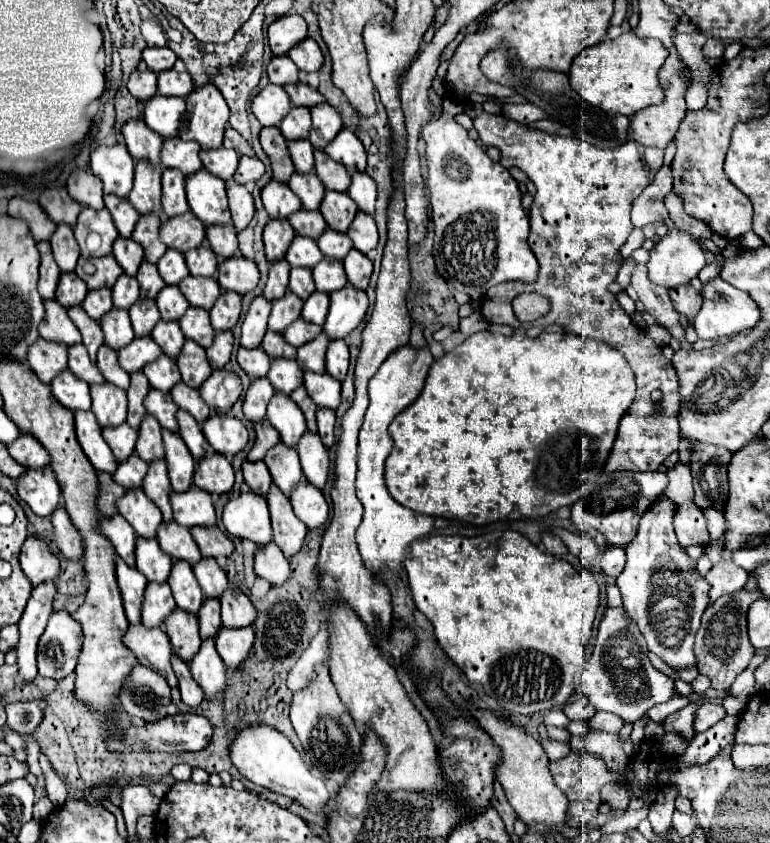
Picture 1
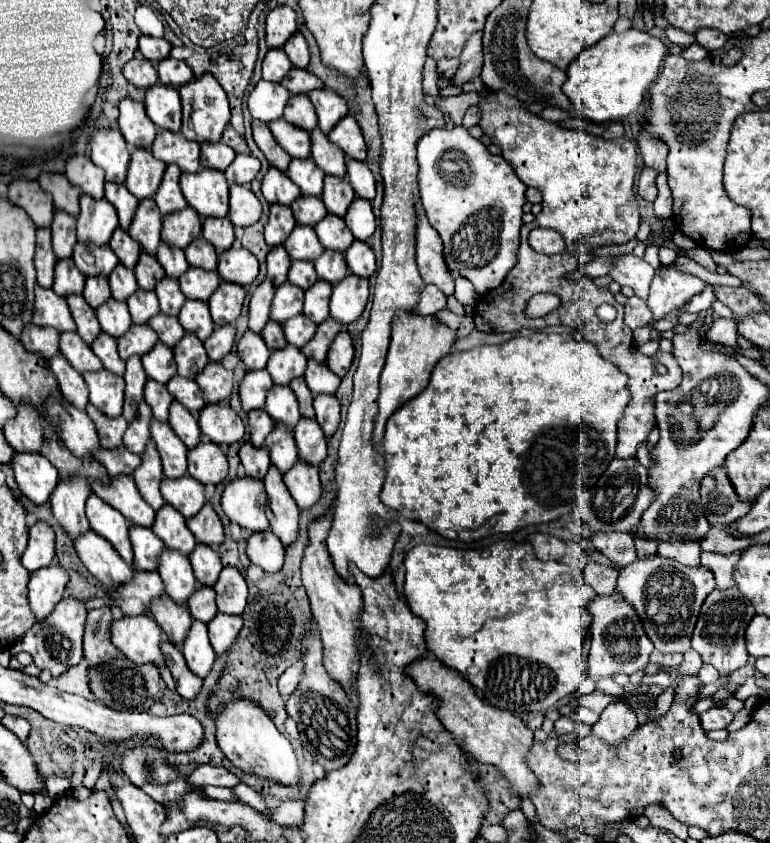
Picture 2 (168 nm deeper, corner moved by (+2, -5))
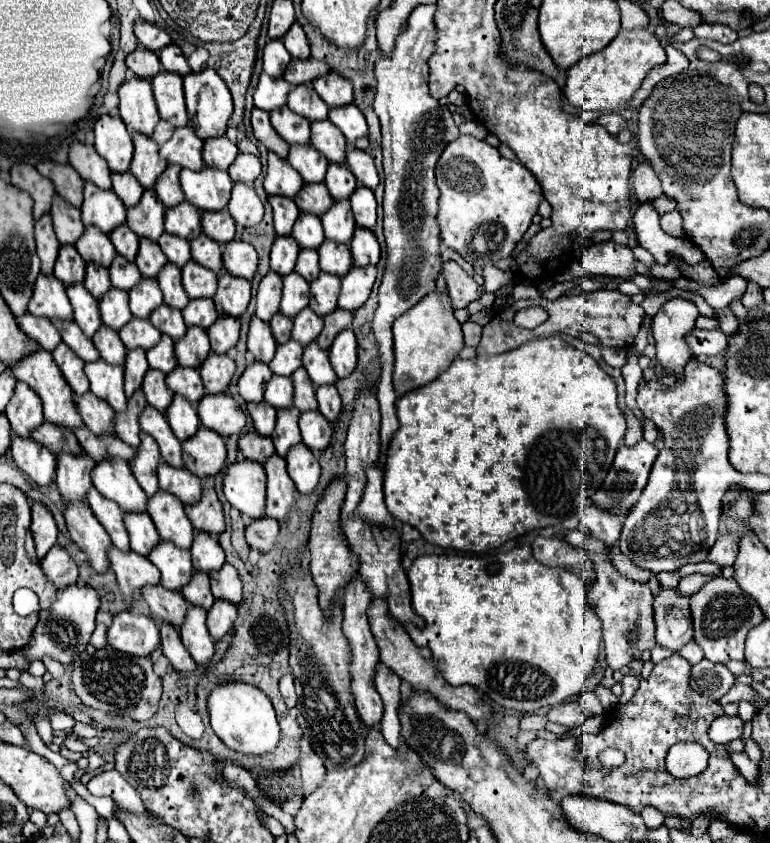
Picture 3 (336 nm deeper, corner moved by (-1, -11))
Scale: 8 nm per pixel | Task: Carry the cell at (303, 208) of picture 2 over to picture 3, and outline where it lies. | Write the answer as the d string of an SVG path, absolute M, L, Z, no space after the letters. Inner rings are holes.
M304 183L304 187L294 195L294 203L300 211L324 215L332 205L332 195L324 183Z

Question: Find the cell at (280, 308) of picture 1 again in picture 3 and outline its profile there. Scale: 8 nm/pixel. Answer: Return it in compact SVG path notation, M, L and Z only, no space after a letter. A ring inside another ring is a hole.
M296 271L286 275L280 313L294 317L294 315L298 315L298 311L302 311L308 305L308 299L310 299L310 283L304 277L300 277Z

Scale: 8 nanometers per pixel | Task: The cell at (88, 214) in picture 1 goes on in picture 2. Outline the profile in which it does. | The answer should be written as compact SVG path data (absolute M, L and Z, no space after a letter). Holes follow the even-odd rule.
M81 195L81 213L77 217L77 241L105 247L117 229L117 211L109 201L93 201Z

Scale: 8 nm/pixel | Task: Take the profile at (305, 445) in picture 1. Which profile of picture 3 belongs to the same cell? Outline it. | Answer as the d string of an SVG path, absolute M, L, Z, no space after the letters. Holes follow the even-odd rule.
M304 411L300 415L302 441L312 451L322 451L328 447L332 437L332 423L320 411Z

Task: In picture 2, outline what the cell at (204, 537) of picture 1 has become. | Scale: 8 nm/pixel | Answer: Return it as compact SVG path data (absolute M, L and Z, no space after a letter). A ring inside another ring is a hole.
M209 503L201 509L201 513L197 513L197 517L193 517L193 519L187 521L187 527L195 535L197 543L203 543L203 545L217 547L225 539L223 525L221 525L217 513L213 511L213 507Z

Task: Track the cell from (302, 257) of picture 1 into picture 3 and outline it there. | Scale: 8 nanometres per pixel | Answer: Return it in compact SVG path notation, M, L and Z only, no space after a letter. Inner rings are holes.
M300 213L300 217L294 223L294 231L292 237L298 241L298 245L304 247L312 247L318 249L320 243L324 241L324 231L322 231L322 223L318 215L312 213Z

